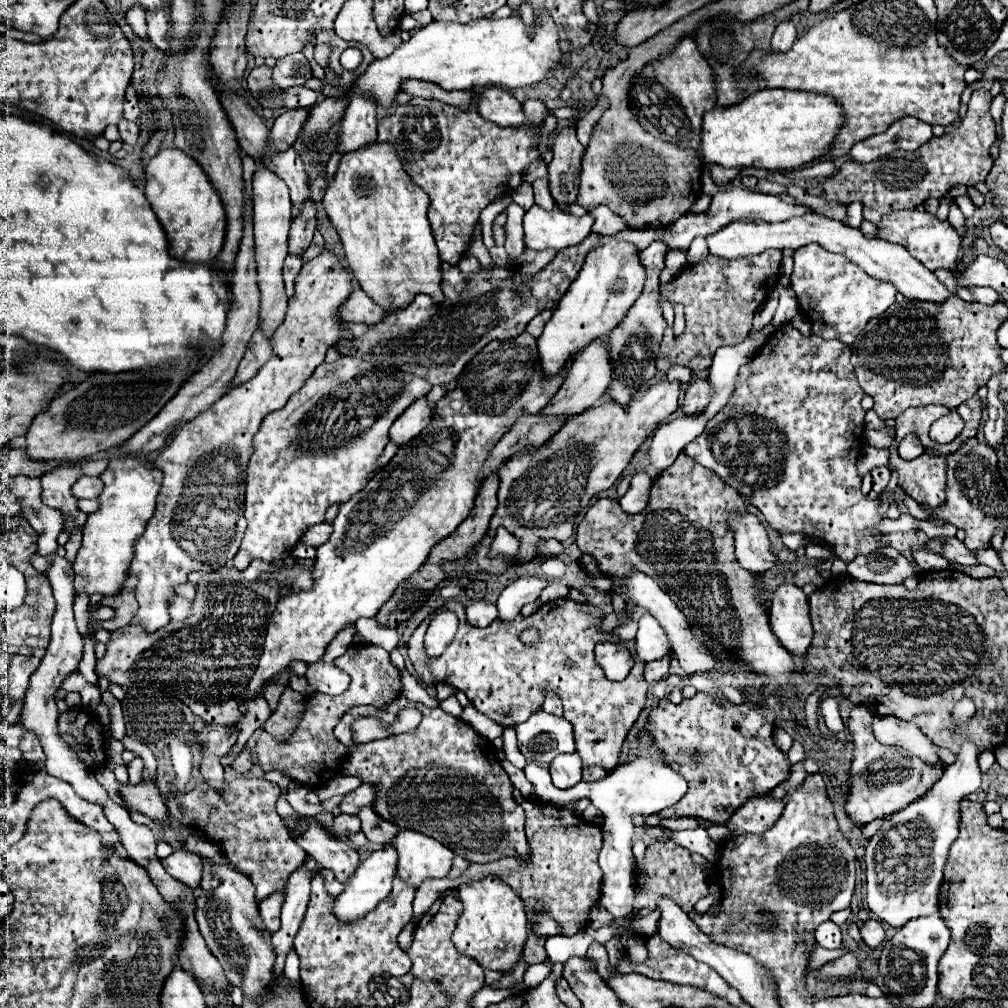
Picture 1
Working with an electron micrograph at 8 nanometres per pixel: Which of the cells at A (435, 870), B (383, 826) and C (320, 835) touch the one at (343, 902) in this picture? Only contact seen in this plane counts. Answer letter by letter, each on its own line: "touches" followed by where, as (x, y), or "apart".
A: touches (396, 858)
B: touches (383, 844)
C: touches (352, 872)

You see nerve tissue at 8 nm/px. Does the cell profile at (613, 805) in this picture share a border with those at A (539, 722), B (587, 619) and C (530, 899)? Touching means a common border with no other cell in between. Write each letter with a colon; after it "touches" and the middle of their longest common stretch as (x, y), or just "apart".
A: touches (538, 764)
B: touches (598, 779)
C: touches (599, 864)

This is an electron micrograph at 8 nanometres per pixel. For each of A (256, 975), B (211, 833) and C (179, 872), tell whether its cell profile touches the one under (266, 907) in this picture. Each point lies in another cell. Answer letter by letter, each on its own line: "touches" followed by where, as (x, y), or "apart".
A: touches (261, 920)
B: touches (270, 895)
C: apart

